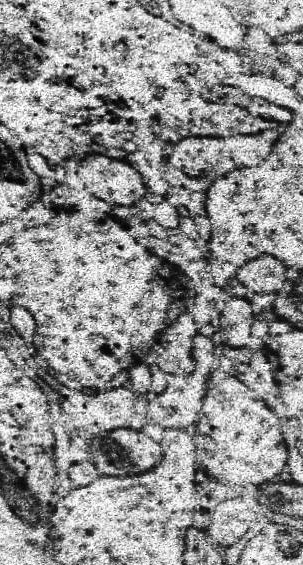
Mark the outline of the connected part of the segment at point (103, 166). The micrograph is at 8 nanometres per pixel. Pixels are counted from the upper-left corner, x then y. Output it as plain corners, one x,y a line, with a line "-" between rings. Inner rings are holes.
101,154
83,156
77,174
83,188
105,204
133,206
145,194
143,178
133,166

